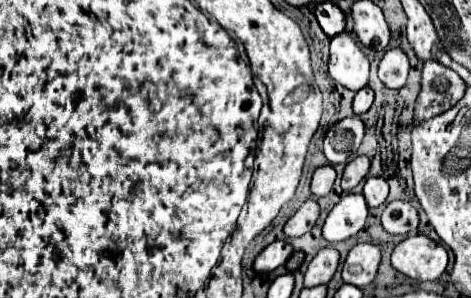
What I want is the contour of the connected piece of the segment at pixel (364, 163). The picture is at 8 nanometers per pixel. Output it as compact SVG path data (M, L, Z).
M364 155L354 157L354 159L346 165L346 169L344 169L344 175L342 175L342 189L344 189L344 191L352 191L352 189L366 177L368 169L370 169L368 157L364 157Z

